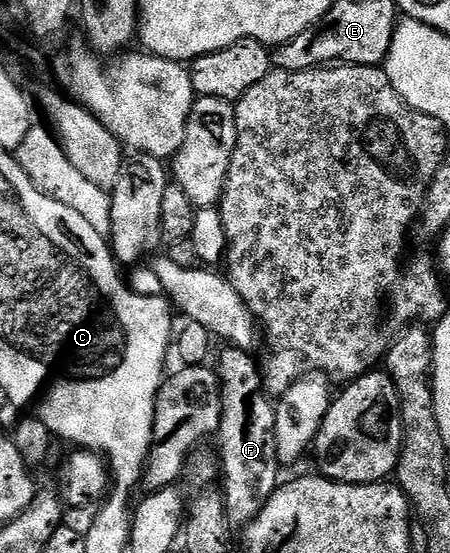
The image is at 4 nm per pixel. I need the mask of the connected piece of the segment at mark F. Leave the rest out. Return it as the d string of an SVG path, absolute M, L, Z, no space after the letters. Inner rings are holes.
M221 347L220 361L214 364L214 371L220 378L220 401L222 402L222 418L220 419L220 464L218 472L224 476L224 505L226 518L233 529L243 530L250 521L266 506L269 498L275 494L278 481L281 479L282 465L276 459L276 443L274 442L274 422L276 421L276 405L273 397L264 391L264 378L259 363L251 360L249 353L242 348Z

